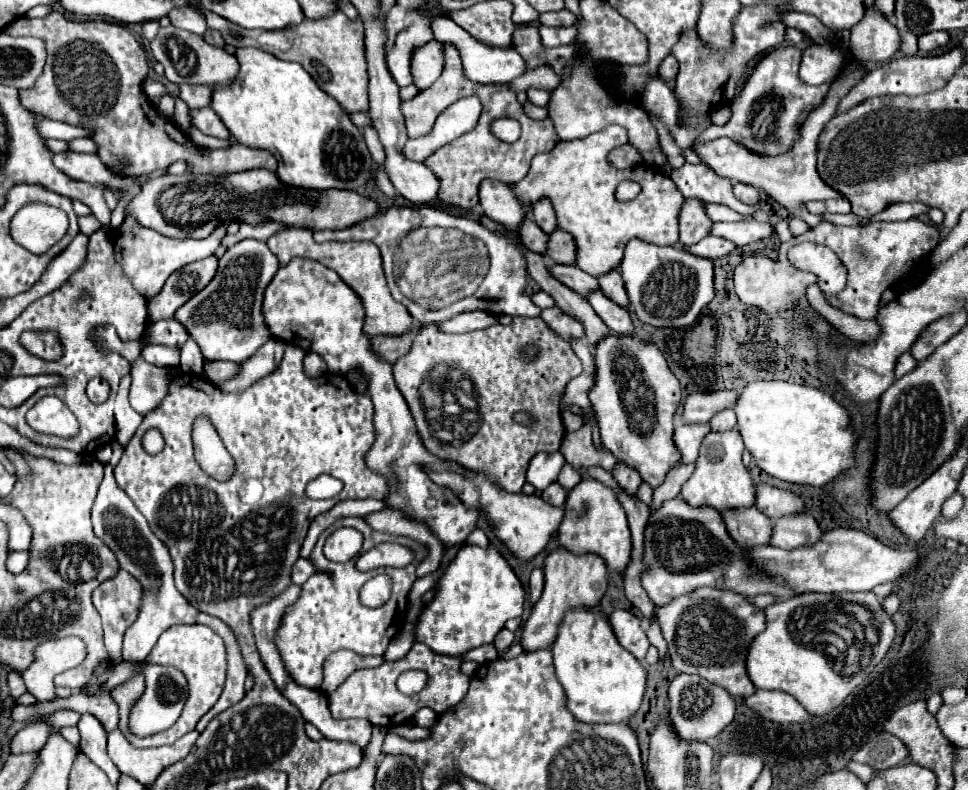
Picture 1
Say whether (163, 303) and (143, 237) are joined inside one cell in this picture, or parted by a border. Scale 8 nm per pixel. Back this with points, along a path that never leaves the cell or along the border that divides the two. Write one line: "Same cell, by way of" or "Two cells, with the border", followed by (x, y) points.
Two cells, with the border (147, 299), (157, 296), (162, 291), (166, 280), (172, 272), (192, 262), (197, 262), (214, 255)

